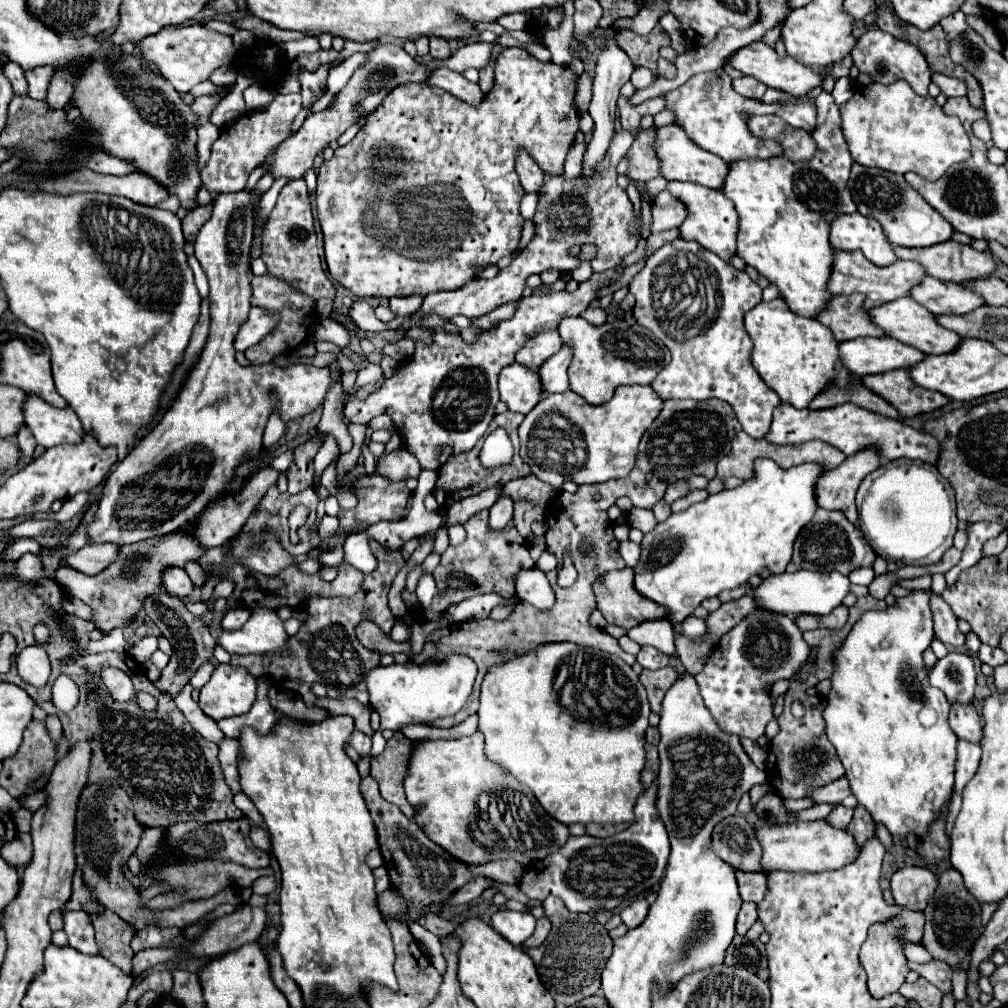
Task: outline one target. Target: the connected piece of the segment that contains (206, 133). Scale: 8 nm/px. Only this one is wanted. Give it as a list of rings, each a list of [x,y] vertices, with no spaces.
[[[205,122],[201,128],[199,128],[199,142],[197,142],[197,162],[199,162],[199,168],[203,168],[203,164],[207,162],[209,158],[209,148],[211,144],[219,138],[219,128],[211,122]]]

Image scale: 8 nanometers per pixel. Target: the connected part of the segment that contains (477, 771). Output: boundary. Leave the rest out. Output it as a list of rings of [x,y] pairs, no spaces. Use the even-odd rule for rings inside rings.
[[[481,732],[473,736],[463,736],[457,740],[417,740],[413,742],[407,774],[405,774],[405,794],[409,804],[415,808],[417,826],[439,844],[445,852],[449,852],[455,860],[467,866],[487,864],[497,858],[517,858],[523,864],[533,860],[541,860],[555,852],[555,848],[563,846],[569,838],[569,830],[565,824],[557,822],[557,830],[551,830],[551,850],[535,850],[533,852],[509,852],[509,850],[487,850],[479,842],[471,838],[471,822],[477,820],[479,808],[477,798],[483,792],[503,790],[507,786],[507,778],[495,762],[491,762],[485,754],[485,744]]]

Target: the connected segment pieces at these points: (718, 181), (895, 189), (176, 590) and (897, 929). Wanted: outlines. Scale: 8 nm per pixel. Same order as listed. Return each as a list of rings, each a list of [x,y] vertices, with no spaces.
[[[671,124],[657,128],[657,140],[655,140],[655,152],[661,158],[661,176],[667,180],[679,180],[679,182],[695,182],[713,190],[721,190],[725,184],[725,178],[729,174],[729,162],[721,160],[719,156],[713,156],[711,152],[697,148],[689,140],[689,136],[683,132],[681,126]]]
[[[853,164],[849,176],[849,190],[853,194],[857,210],[867,218],[877,220],[885,228],[889,242],[893,242],[895,246],[925,248],[951,240],[955,232],[953,226],[935,208],[931,208],[913,188],[909,188],[909,184],[901,174],[877,168],[861,168],[861,164]]]
[[[169,568],[169,572],[163,576],[163,586],[167,588],[169,596],[177,598],[187,598],[193,592],[193,582],[183,568]]]
[[[901,908],[901,916],[897,920],[891,920],[885,924],[875,924],[869,928],[869,936],[867,936],[865,944],[861,946],[859,960],[867,972],[867,988],[873,998],[889,996],[901,988],[901,984],[905,982],[905,976],[909,972],[907,964],[905,964],[907,960],[903,956],[901,942],[913,942],[913,944],[921,942],[923,924],[925,924],[923,912],[911,912],[907,908]]]

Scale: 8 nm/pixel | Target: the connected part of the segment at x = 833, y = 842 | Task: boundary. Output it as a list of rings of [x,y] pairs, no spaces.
[[[815,820],[815,822],[795,822],[791,826],[785,828],[757,828],[757,838],[761,840],[763,846],[763,858],[761,864],[765,864],[765,868],[771,870],[789,870],[789,872],[797,872],[797,870],[805,870],[805,872],[823,872],[823,870],[839,870],[851,862],[857,860],[859,856],[859,848],[855,838],[845,832],[845,830],[837,830],[829,824],[825,824],[825,820]]]

